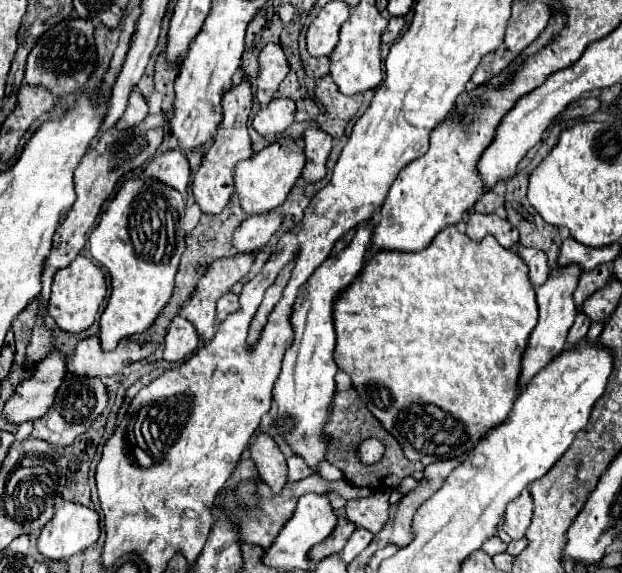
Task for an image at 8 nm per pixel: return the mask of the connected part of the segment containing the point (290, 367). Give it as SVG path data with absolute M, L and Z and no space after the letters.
M373 221L361 223L357 227L355 239L347 249L343 249L339 255L325 261L313 277L303 285L299 291L299 297L295 301L293 313L291 313L291 325L295 329L295 341L285 351L283 357L283 369L279 379L275 381L273 389L273 401L279 405L277 409L277 423L291 419L295 429L287 435L289 447L307 461L307 465L317 465L325 457L325 441L323 441L323 425L329 415L329 405L333 403L335 393L335 373L337 365L333 361L335 351L335 323L333 323L333 307L337 297L357 279L357 275L363 269L363 257L365 251L371 245L373 235Z

